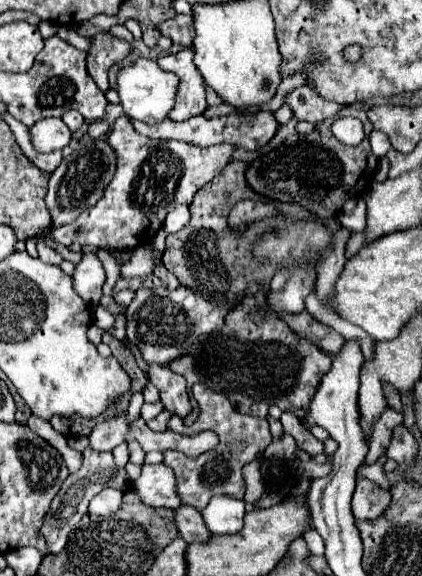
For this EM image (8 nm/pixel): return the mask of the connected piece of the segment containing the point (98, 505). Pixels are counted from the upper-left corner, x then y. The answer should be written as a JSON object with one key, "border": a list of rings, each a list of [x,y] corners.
{"border":[[[116,488],[110,490],[102,490],[100,494],[96,494],[90,502],[90,514],[98,514],[98,516],[110,516],[114,514],[114,510],[118,510],[118,506],[122,506],[122,494]]]}

